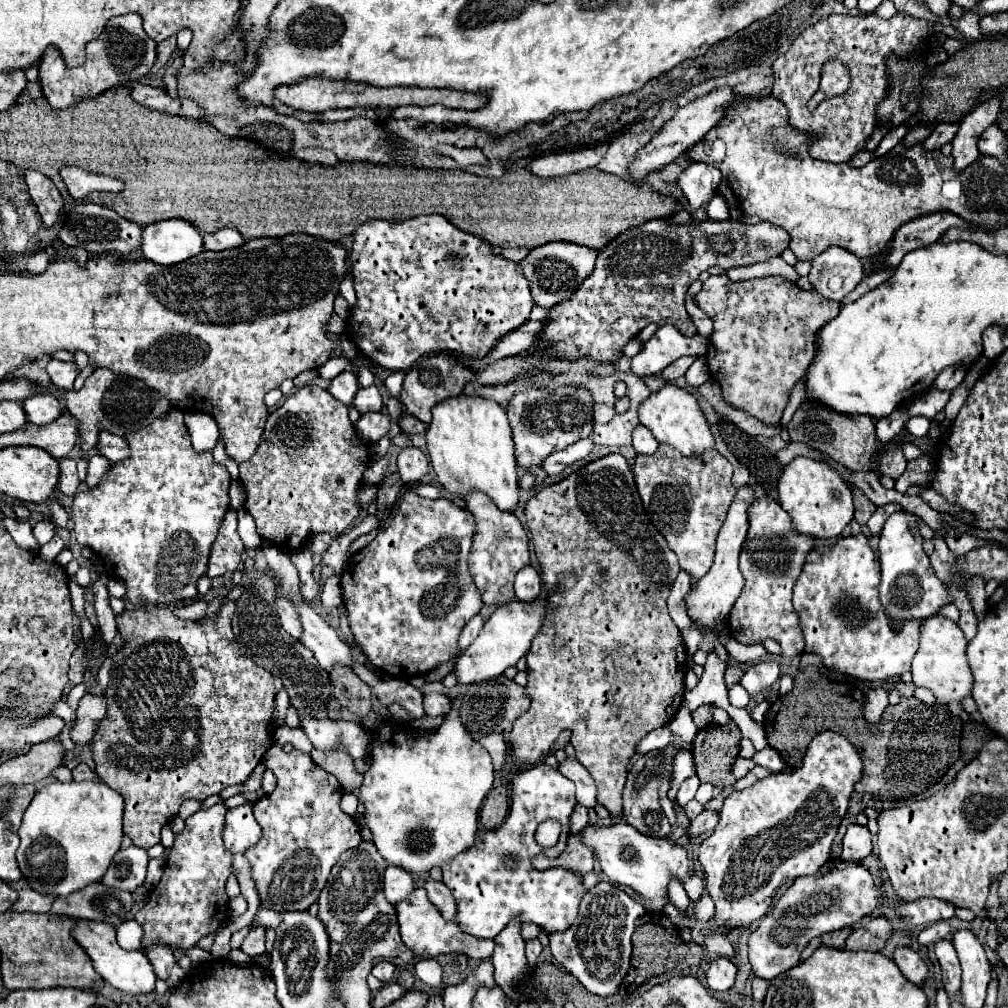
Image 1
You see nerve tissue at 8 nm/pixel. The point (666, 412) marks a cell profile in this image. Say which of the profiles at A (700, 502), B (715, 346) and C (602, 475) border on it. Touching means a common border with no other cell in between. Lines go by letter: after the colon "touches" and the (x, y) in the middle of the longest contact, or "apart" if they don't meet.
A: touches (682, 453)
B: apart
C: apart

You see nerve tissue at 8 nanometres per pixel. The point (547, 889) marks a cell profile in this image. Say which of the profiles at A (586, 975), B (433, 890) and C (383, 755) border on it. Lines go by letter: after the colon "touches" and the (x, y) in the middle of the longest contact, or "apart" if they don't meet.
A: touches (574, 917)
B: touches (453, 898)
C: touches (463, 850)

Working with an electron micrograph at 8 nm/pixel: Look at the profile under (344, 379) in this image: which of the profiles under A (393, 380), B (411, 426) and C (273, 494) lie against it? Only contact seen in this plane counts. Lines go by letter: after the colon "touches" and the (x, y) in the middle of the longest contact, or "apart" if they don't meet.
A: apart
B: apart
C: touches (337, 399)

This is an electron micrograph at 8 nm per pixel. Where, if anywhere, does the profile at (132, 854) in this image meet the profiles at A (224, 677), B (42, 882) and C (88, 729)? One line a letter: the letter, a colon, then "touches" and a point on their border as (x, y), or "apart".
A: touches (140, 847)
B: touches (109, 864)
C: apart

